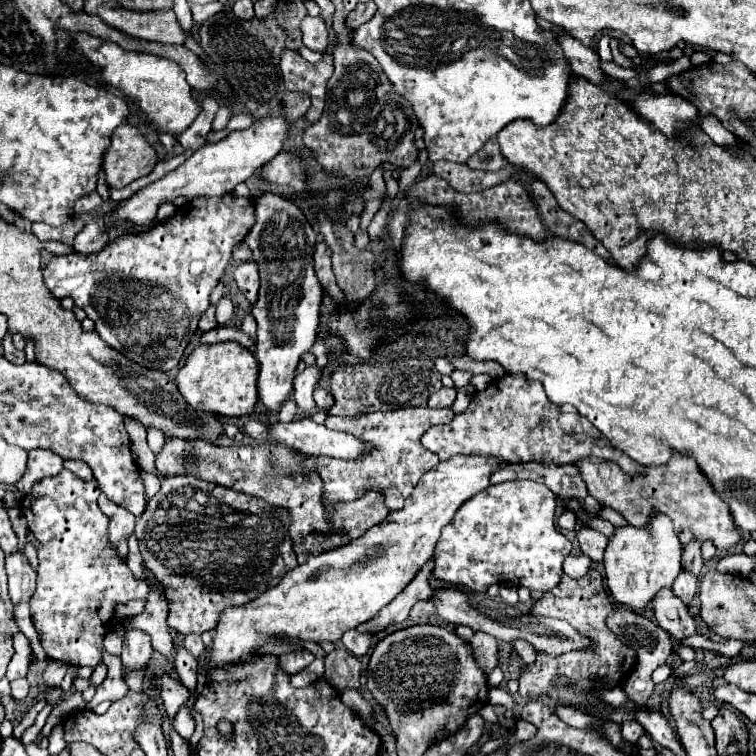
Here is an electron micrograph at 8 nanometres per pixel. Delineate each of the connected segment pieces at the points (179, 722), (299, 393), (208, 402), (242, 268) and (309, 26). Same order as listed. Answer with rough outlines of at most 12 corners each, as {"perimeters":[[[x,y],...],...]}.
{"perimeters":[[[186,707],[178,711],[174,729],[182,739],[190,741],[196,725]],[[306,367],[294,379],[296,405],[314,405],[320,369]],[[228,341],[198,345],[176,387],[230,419],[258,401],[258,359]],[[255,261],[234,269],[238,289],[254,304],[258,298],[258,266]],[[320,17],[302,19],[308,49],[328,49],[328,29]]]}

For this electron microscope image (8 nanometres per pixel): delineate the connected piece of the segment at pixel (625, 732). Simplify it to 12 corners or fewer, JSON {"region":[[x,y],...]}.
{"region":[[638,721],[622,723],[622,737],[636,743],[644,735],[644,727]]}

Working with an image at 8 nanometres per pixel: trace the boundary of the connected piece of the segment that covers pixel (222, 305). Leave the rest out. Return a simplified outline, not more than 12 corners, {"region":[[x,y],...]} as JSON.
{"region":[[224,297],[216,307],[216,321],[226,325],[234,314],[232,301]]}

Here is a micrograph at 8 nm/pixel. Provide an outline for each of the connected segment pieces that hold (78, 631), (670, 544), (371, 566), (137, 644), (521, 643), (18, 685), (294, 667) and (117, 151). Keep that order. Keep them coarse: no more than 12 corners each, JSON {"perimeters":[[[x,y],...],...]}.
{"perimeters":[[[98,483],[22,499],[38,539],[34,625],[50,659],[100,663],[114,603],[144,599],[108,545]],[[672,521],[616,529],[604,555],[616,603],[642,611],[680,573]],[[466,455],[404,509],[226,609],[210,667],[272,635],[340,641],[434,555],[508,461]],[[130,629],[122,645],[124,673],[152,657],[150,635]],[[526,641],[513,645],[525,665],[536,660],[536,652]],[[28,679],[12,681],[12,697],[26,699]],[[306,649],[280,655],[280,667],[290,675],[314,661]],[[132,125],[112,133],[104,155],[110,187],[152,173],[158,153]]]}

